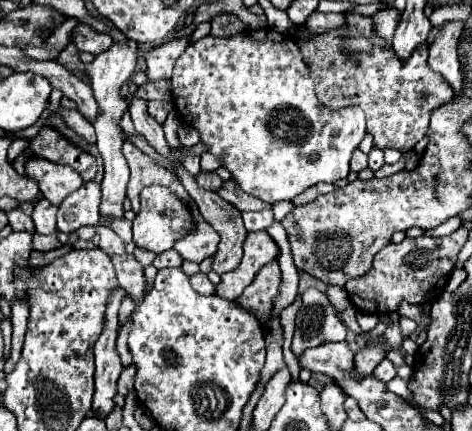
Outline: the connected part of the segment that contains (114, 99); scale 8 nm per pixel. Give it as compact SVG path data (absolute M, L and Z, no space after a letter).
M127 42L123 46L111 46L107 52L95 56L95 60L91 64L85 64L85 72L91 76L91 88L93 88L93 96L99 104L99 114L93 122L95 130L97 130L97 148L101 152L103 158L103 166L105 166L105 178L101 182L101 212L107 216L123 216L123 200L125 200L125 188L127 188L127 178L129 178L129 168L127 162L123 158L123 144L125 144L125 136L121 130L121 118L127 110L127 100L121 96L121 86L125 80L131 78L133 70L137 64L137 42Z

